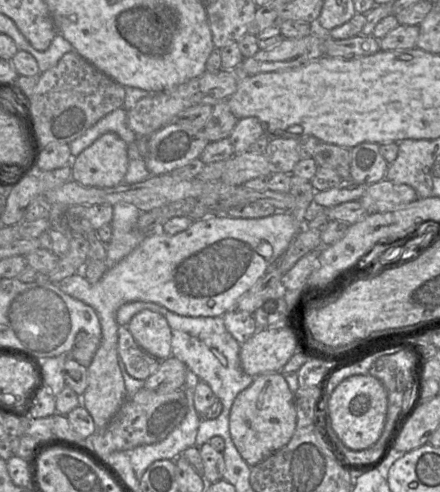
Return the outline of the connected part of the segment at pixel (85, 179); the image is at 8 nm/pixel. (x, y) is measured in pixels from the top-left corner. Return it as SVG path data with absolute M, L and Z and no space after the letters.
M108 132L72 159L71 178L83 186L115 187L123 182L128 164L128 144Z

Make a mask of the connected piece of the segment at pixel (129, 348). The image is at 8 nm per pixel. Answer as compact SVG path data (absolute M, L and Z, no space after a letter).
M118 326L117 350L127 373L137 380L144 381L155 373L161 361L136 343L127 326Z

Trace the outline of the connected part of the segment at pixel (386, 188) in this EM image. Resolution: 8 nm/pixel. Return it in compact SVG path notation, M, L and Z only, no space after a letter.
M386 178L369 185L358 201L368 214L383 213L397 210L418 199L416 191L406 184L395 184Z

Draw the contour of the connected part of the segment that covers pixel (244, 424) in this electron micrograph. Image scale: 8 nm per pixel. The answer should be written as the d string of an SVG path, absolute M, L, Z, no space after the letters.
M281 371L253 377L252 384L235 398L229 415L229 430L241 457L253 467L284 447L296 428L294 393Z

